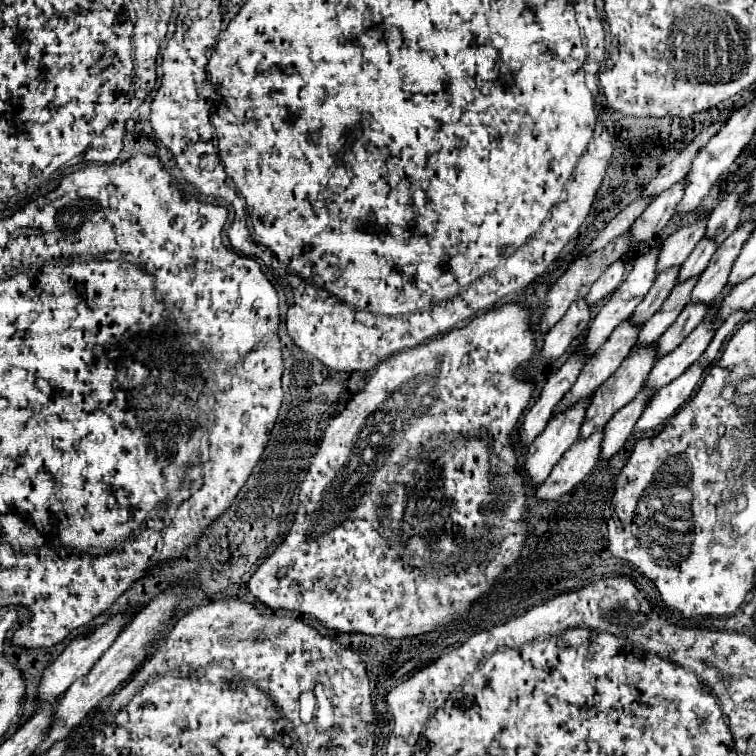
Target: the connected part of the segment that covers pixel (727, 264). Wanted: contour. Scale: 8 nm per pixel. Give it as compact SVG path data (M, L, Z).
M743 223L737 231L733 231L723 245L715 251L715 255L711 257L707 269L699 275L697 279L697 287L693 287L693 293L689 297L691 303L713 303L715 297L723 291L723 287L727 285L727 275L733 267L733 261L737 259L741 245L747 241L747 237L751 235L755 223Z

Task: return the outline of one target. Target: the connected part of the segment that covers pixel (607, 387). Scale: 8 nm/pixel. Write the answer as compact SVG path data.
M651 345L649 349L639 349L637 353L631 353L623 363L621 367L595 391L595 397L591 401L591 405L587 407L585 411L585 419L581 423L581 433L579 433L579 439L587 439L591 437L593 433L599 433L609 417L613 417L613 413L617 413L619 409L623 409L627 405L627 401L633 401L633 397L637 397L637 393L641 391L643 387L643 381L645 377L649 375L649 371L653 369L655 365L655 345Z

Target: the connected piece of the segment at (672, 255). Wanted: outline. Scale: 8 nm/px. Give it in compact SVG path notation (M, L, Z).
M701 219L693 225L681 227L677 233L669 235L659 247L655 273L661 273L669 267L679 267L689 257L689 253L695 249L695 245L703 239L705 225L707 225L707 219Z

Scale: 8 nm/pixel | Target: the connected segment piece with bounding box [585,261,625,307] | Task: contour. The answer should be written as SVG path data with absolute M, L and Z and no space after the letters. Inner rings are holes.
M623 261L613 263L613 265L595 281L595 285L591 287L591 291L585 295L587 305L593 307L593 305L597 305L601 299L609 297L609 295L619 287L619 283L623 281L623 273L625 273Z

